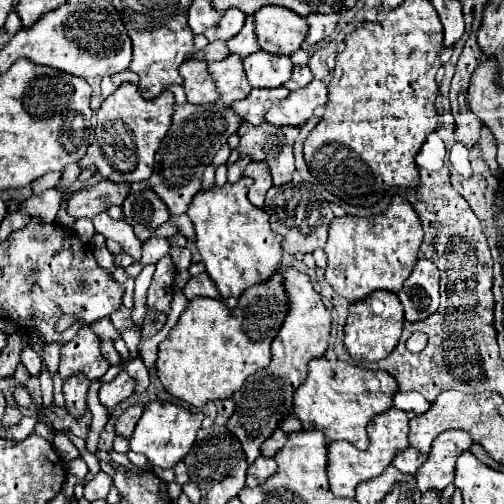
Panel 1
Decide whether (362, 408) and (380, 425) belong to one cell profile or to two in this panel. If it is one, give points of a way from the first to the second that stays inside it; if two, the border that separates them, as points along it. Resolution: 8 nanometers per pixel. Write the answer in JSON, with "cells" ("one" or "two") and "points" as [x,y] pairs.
{"cells":"two","points":[[329,442],[349,441],[356,449],[366,450],[369,445],[367,424],[374,415],[383,413],[393,406]]}

